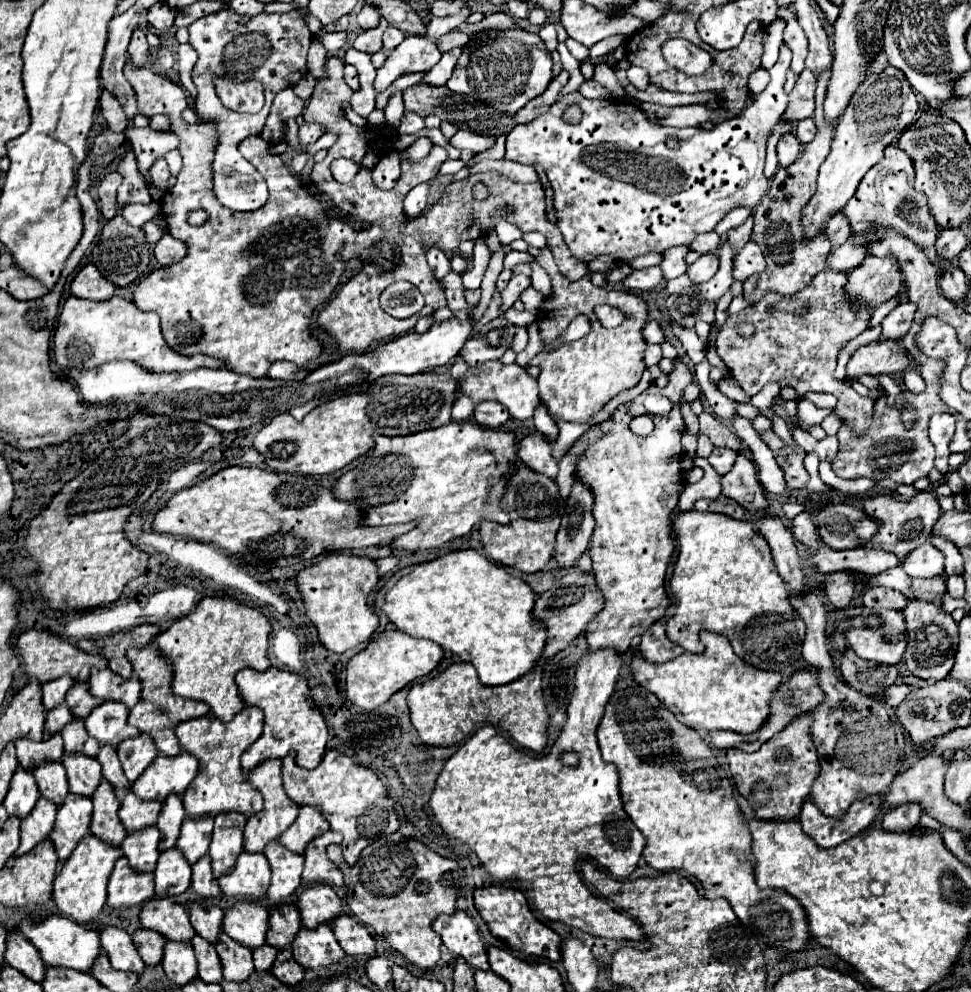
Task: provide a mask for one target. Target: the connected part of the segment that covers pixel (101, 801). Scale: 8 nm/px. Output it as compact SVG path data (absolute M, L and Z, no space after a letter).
M102 780L96 794L92 794L94 816L92 816L92 834L110 846L120 846L126 838L124 826L118 818L120 802L114 796L112 786Z

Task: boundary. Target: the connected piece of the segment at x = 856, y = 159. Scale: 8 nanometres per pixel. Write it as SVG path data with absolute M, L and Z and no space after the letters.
M890 64L880 74L870 74L860 84L836 126L832 150L820 166L816 192L808 200L808 206L804 206L802 210L800 226L804 230L804 238L814 238L826 226L828 218L832 218L832 214L842 212L842 208L854 196L864 174L882 160L884 148L892 144L898 134L914 122L918 106L920 104L908 78L904 78L902 70L896 70Z

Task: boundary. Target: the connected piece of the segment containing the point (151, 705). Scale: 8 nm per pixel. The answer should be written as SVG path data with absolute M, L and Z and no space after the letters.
M154 644L146 646L146 648L130 648L128 650L128 660L132 662L132 670L134 676L142 682L142 694L140 694L140 702L130 710L128 716L128 724L138 728L140 732L146 732L158 752L166 754L166 756L176 756L180 752L180 742L174 734L176 726L184 720L192 720L192 718L200 718L206 716L210 712L210 708L204 702L198 700L184 700L184 698L174 698L172 690L170 690L170 682L172 682L172 670L168 666L168 662L164 658L160 658L158 648Z

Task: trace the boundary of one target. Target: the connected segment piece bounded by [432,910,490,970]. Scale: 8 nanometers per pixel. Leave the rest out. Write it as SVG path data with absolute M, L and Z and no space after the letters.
M456 910L452 916L442 914L432 922L432 926L452 954L462 956L472 968L490 970L486 946L464 910Z

